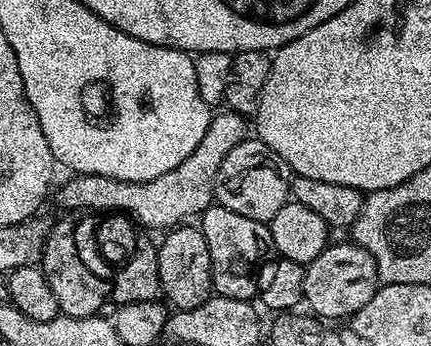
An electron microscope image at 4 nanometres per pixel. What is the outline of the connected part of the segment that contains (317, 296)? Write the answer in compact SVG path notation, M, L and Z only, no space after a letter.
M351 240L340 242L337 246L336 243L329 244L304 267L304 302L307 309L321 320L351 319L360 311L362 304L370 304L380 285L380 273L376 270L374 260Z

